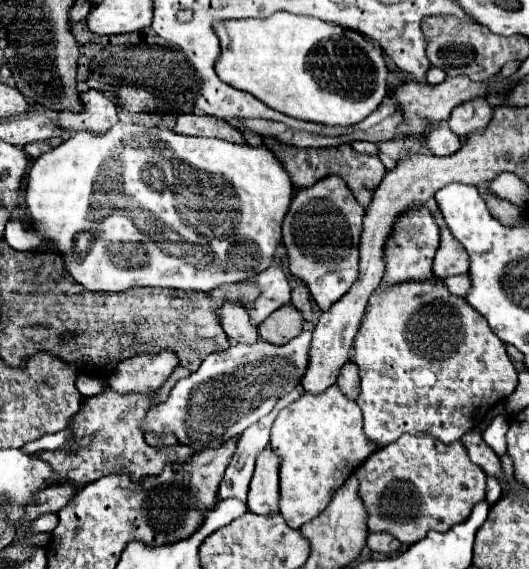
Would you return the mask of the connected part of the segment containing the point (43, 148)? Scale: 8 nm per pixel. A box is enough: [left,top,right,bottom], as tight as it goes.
[23,138,63,158]

